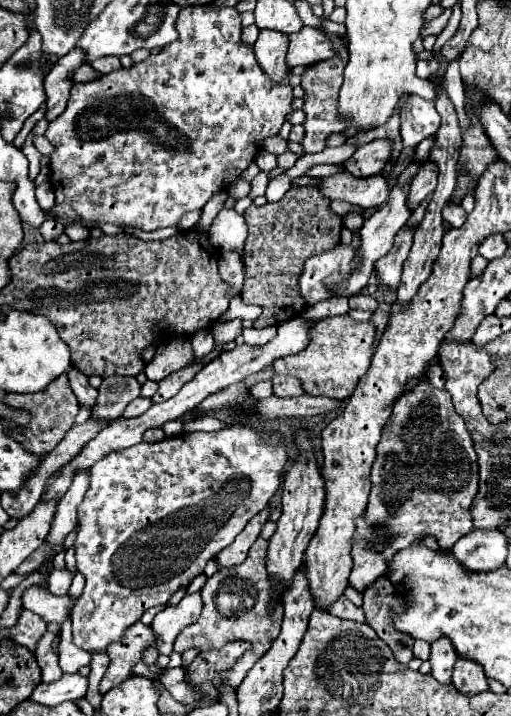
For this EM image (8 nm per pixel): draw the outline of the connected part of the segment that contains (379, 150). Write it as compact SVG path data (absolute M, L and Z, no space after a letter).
M376 139L368 145L362 145L354 151L354 155L344 163L346 171L354 177L370 177L378 175L392 157L392 141Z

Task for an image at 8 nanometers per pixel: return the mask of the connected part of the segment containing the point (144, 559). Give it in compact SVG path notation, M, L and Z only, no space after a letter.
M234 425L234 427L222 429L222 431L212 431L212 433L204 433L204 431L182 433L182 435L168 437L168 439L162 439L156 443L142 441L142 443L132 445L128 449L114 451L114 453L106 455L102 461L94 463L90 469L90 487L86 491L86 499L78 507L80 529L78 529L78 537L74 543L76 545L76 567L80 573L84 573L86 587L84 587L82 595L78 597L74 609L72 609L72 643L84 651L90 651L90 653L106 651L110 643L122 641L126 629L142 617L144 609L166 603L182 585L188 585L196 575L204 573L208 559L216 557L224 547L228 547L236 539L236 535L244 529L244 525L268 505L270 497L280 487L278 483L280 483L280 477L282 477L286 463L288 463L286 441L284 441L284 435L280 431L252 429L252 427L242 427L242 425Z

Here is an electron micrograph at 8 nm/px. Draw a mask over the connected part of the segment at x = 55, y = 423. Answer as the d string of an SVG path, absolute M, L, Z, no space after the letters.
M66 373L54 379L46 389L42 389L42 393L30 393L30 395L10 393L4 397L4 403L10 407L28 409L32 413L32 423L26 425L24 429L26 429L26 449L34 449L34 453L50 453L62 441L66 431L74 425L74 417L80 411Z

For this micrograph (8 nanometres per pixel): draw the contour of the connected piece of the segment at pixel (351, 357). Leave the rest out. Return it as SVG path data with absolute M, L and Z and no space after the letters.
M348 315L328 317L318 321L310 331L310 343L298 355L282 357L274 361L272 369L276 375L294 375L302 381L302 389L308 395L324 395L332 399L346 399L356 389L356 383L370 367L372 357L372 341L374 341L374 325L364 321L358 323Z

